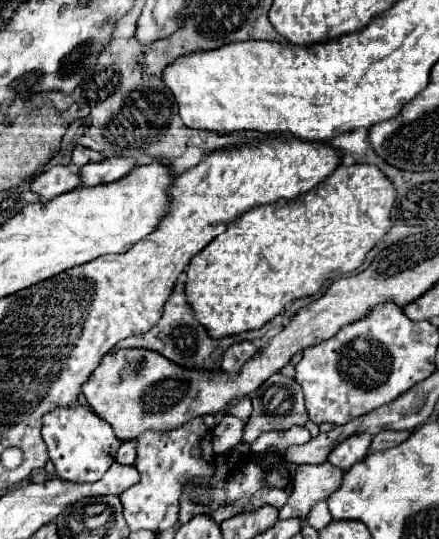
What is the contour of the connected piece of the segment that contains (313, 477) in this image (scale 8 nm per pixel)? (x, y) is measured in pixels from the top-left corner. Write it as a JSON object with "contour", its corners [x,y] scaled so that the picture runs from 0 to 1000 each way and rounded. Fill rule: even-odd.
{"contour":[[[752,857],[720,865],[683,865],[665,894],[665,913],[656,935],[638,946],[633,965],[683,961],[697,965],[711,939],[729,928],[743,928],[756,913],[774,905],[784,876]]]}

